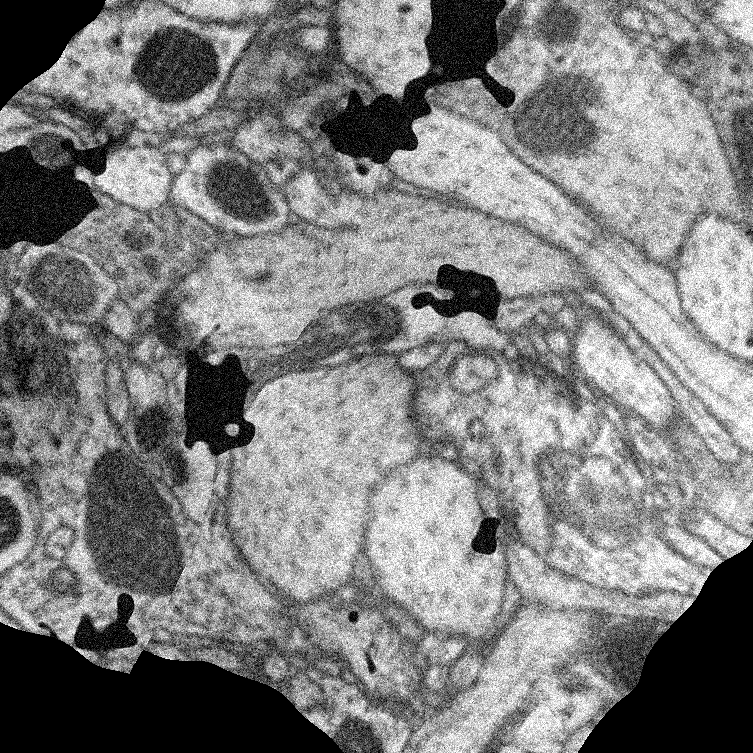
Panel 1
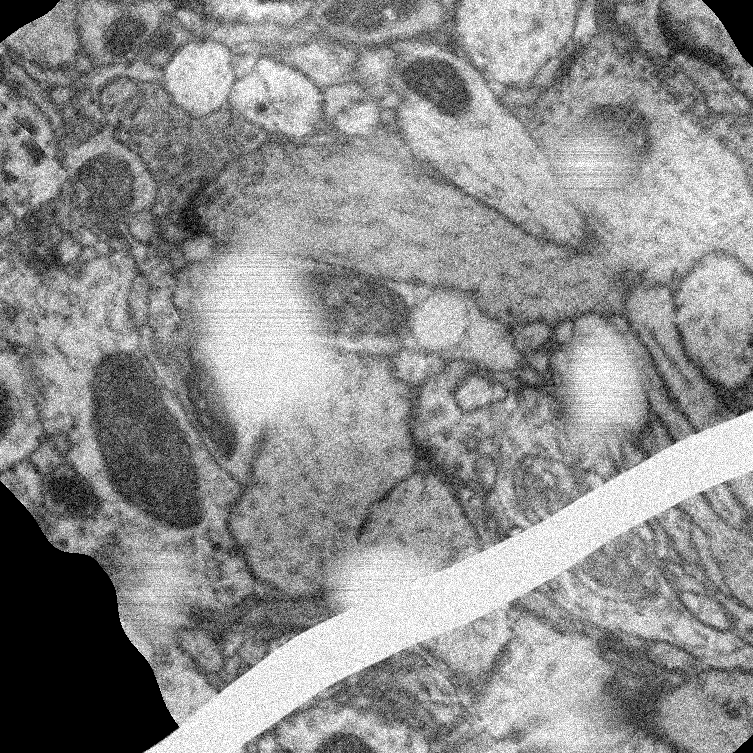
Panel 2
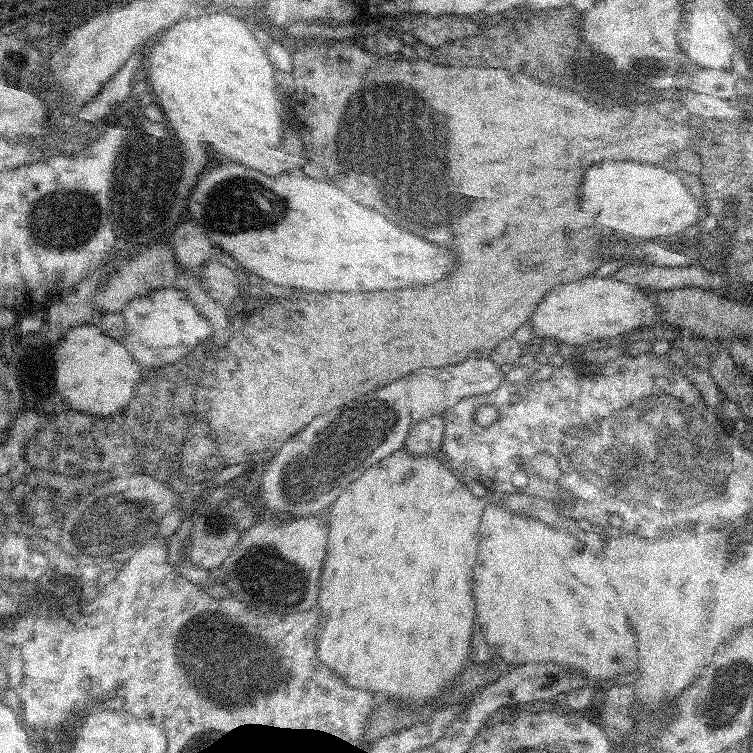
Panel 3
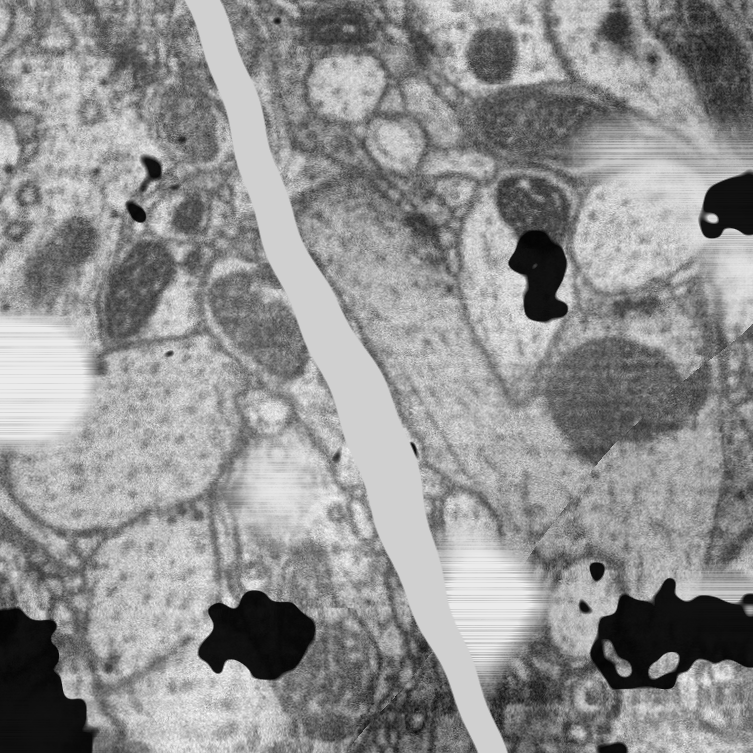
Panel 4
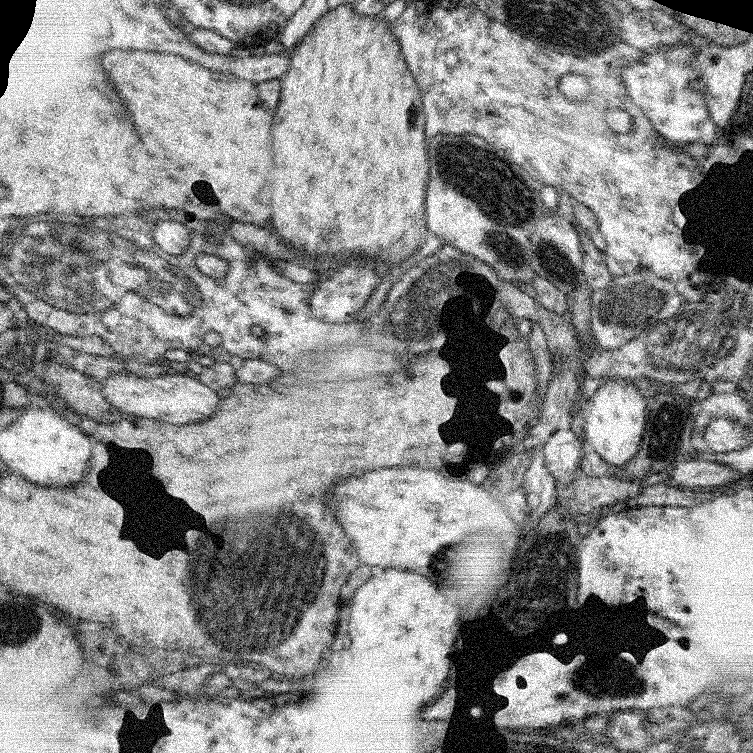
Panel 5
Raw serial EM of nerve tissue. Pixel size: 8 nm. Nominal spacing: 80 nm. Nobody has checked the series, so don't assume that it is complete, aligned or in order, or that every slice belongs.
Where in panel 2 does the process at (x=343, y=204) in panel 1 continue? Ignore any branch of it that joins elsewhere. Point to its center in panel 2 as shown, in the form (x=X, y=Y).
(x=359, y=120)

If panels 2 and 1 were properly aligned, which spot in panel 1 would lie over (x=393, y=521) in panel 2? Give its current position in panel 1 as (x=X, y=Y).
(x=400, y=527)

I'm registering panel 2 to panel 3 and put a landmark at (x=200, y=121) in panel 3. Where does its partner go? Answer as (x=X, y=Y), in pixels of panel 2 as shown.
(x=484, y=33)

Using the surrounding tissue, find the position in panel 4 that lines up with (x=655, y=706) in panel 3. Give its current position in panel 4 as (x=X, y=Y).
(x=81, y=693)

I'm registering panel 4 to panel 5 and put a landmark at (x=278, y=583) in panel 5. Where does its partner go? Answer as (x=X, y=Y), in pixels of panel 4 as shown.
(x=615, y=385)

